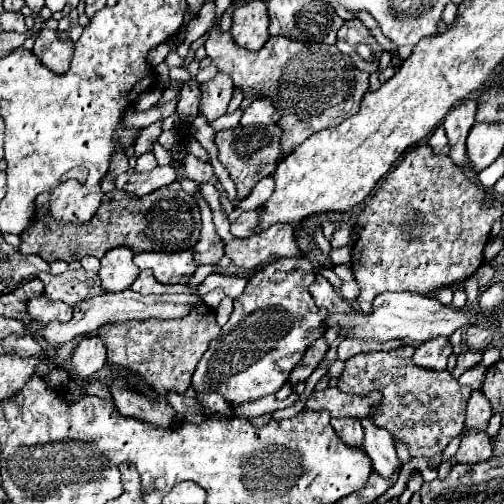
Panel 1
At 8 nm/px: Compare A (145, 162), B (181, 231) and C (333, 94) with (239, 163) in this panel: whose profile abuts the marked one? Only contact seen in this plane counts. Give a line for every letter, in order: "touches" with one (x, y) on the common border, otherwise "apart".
A: apart
B: apart
C: touches (280, 139)

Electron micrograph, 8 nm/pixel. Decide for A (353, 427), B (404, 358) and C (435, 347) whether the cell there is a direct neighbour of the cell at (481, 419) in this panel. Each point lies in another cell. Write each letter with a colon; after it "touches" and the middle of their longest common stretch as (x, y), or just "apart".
A: apart
B: touches (465, 411)
C: apart

